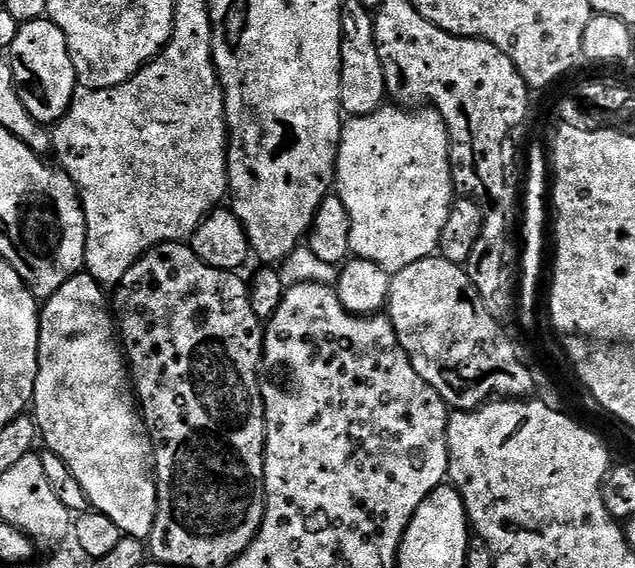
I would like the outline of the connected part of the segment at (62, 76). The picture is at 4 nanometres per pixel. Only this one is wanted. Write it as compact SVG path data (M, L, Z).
M47 18L29 20L19 25L10 52L16 55L12 60L12 72L16 76L12 76L20 87L20 100L29 117L35 123L37 120L40 124L48 124L47 126L63 120L78 87L76 67L68 52L66 34L62 34L59 26Z

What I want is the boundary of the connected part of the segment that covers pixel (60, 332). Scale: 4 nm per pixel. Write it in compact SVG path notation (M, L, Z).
M81 274L70 278L56 295L47 297L40 314L40 365L34 386L34 419L43 447L66 462L87 494L89 505L106 514L125 537L144 542L151 537L152 527L158 522L154 445L130 383L130 369L118 339L109 297L107 300L104 292L93 276Z

